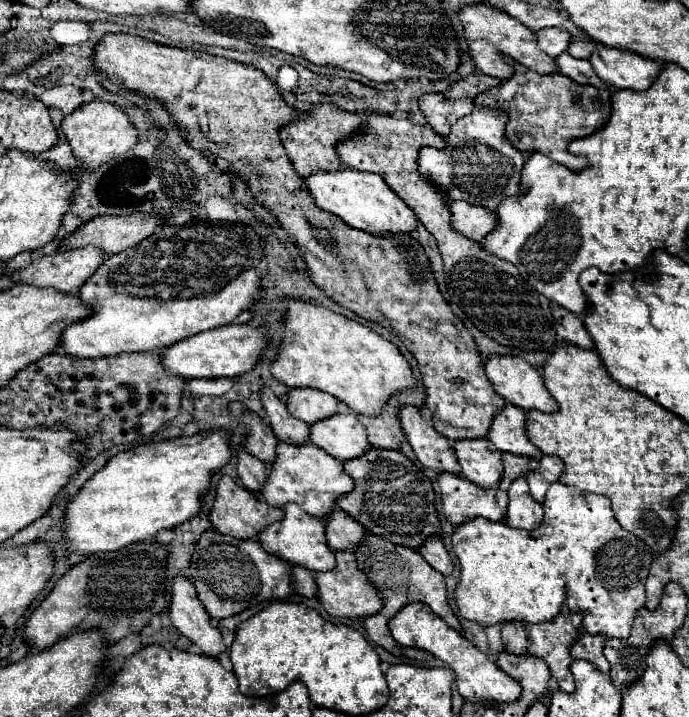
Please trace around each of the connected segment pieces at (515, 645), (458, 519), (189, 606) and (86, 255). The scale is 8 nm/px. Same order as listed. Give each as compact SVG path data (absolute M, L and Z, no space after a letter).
M521 621L505 623L503 631L501 631L501 639L503 639L507 653L513 653L513 655L525 655L527 653L527 645L529 645L527 643L527 631L525 631L525 625Z
M441 473L437 479L441 487L443 511L453 525L467 523L475 517L489 521L505 521L505 509L497 505L495 489L481 489L461 475Z
M177 577L173 581L169 617L171 623L179 629L179 633L185 635L191 643L195 643L205 655L217 659L221 653L225 653L221 631L211 625L211 617L197 599L193 583L185 577Z
M87 245L79 249L67 249L63 253L35 259L35 263L15 271L17 283L27 283L35 287L55 287L65 293L77 293L71 289L79 289L97 267L105 253L99 247Z

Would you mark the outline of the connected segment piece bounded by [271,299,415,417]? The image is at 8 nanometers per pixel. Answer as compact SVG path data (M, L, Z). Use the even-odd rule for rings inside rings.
M287 299L285 339L271 373L287 387L311 387L333 395L361 415L377 417L381 407L399 391L415 389L415 377L407 359L373 329L309 301Z

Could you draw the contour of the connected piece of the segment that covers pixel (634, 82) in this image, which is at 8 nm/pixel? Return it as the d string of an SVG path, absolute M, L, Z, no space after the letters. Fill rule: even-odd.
M597 45L597 55L591 55L591 65L595 73L615 89L645 91L661 73L659 61L605 45Z

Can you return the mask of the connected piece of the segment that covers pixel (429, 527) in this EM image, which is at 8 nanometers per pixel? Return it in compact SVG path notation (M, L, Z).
M371 449L361 459L345 461L345 471L353 477L355 491L337 499L337 507L357 519L369 533L409 549L419 549L427 537L441 535L433 483L419 461L409 461L399 451Z

